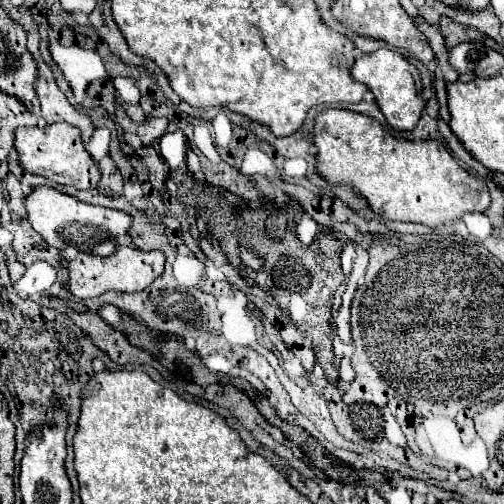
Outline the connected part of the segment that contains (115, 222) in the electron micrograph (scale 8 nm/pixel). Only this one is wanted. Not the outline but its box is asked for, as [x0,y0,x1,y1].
[25,186,131,256]

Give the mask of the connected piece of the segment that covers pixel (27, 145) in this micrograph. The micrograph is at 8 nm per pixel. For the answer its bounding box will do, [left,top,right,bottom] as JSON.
[15,122,101,190]

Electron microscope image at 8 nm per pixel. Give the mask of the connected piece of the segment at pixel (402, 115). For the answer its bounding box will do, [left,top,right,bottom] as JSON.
[351,50,425,130]

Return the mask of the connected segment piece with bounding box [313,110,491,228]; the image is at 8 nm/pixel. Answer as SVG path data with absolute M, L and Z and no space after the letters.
M325 110L315 116L313 142L317 146L317 174L329 184L351 186L363 196L369 208L385 220L415 222L429 228L459 220L467 212L485 212L491 204L485 180L471 176L449 154L441 140L405 140L395 138L383 130L383 126L363 114L349 110Z

